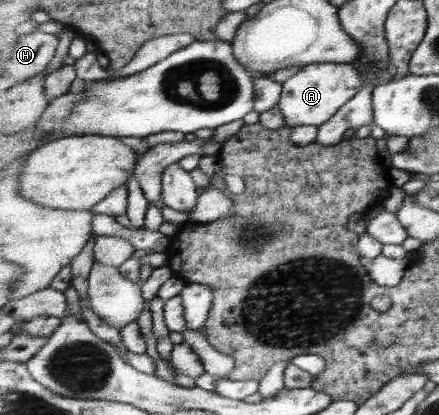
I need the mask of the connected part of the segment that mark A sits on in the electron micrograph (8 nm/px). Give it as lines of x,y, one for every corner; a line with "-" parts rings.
321,62
304,66
284,82
279,109
289,127
319,126
328,122
349,103
365,85
360,72
353,64

